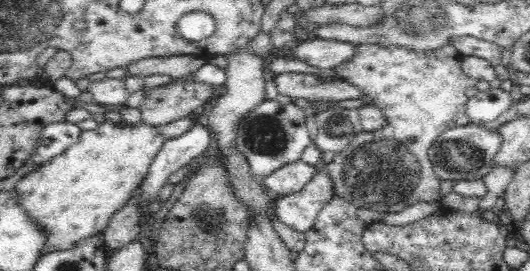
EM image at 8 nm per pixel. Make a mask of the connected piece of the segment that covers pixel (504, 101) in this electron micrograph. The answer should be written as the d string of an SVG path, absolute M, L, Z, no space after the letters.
M499 88L487 92L479 91L466 102L465 114L468 124L481 126L493 122L510 108L510 104L509 91L501 91Z

